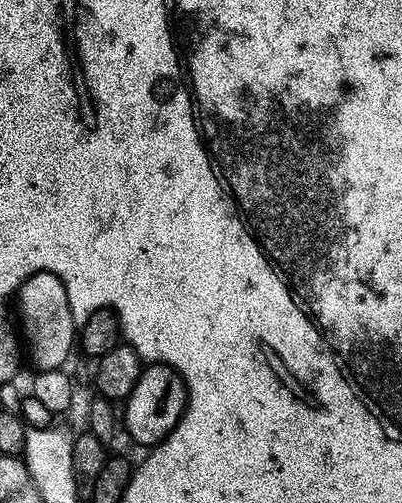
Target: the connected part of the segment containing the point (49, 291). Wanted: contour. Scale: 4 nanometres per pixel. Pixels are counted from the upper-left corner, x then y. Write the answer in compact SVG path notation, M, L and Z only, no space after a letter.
M32 273L30 279L22 282L18 290L20 297L20 317L24 320L23 340L26 353L32 356L37 370L58 369L71 355L78 341L78 322L72 318L70 303L66 299L64 281L53 273Z

